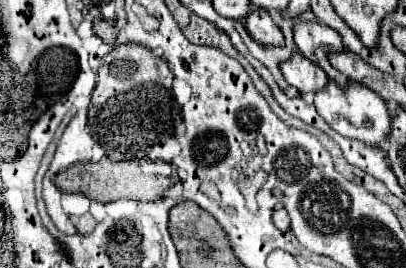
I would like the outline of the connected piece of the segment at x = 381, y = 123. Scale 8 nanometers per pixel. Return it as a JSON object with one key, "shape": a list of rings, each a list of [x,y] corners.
{"shape":[[[328,79],[326,89],[320,89],[314,93],[314,105],[320,113],[320,117],[340,135],[354,137],[358,141],[368,141],[368,145],[382,147],[386,143],[386,133],[390,131],[390,115],[388,109],[378,93],[368,89],[366,85],[360,85],[356,81],[348,81],[344,87],[336,81]]]}

